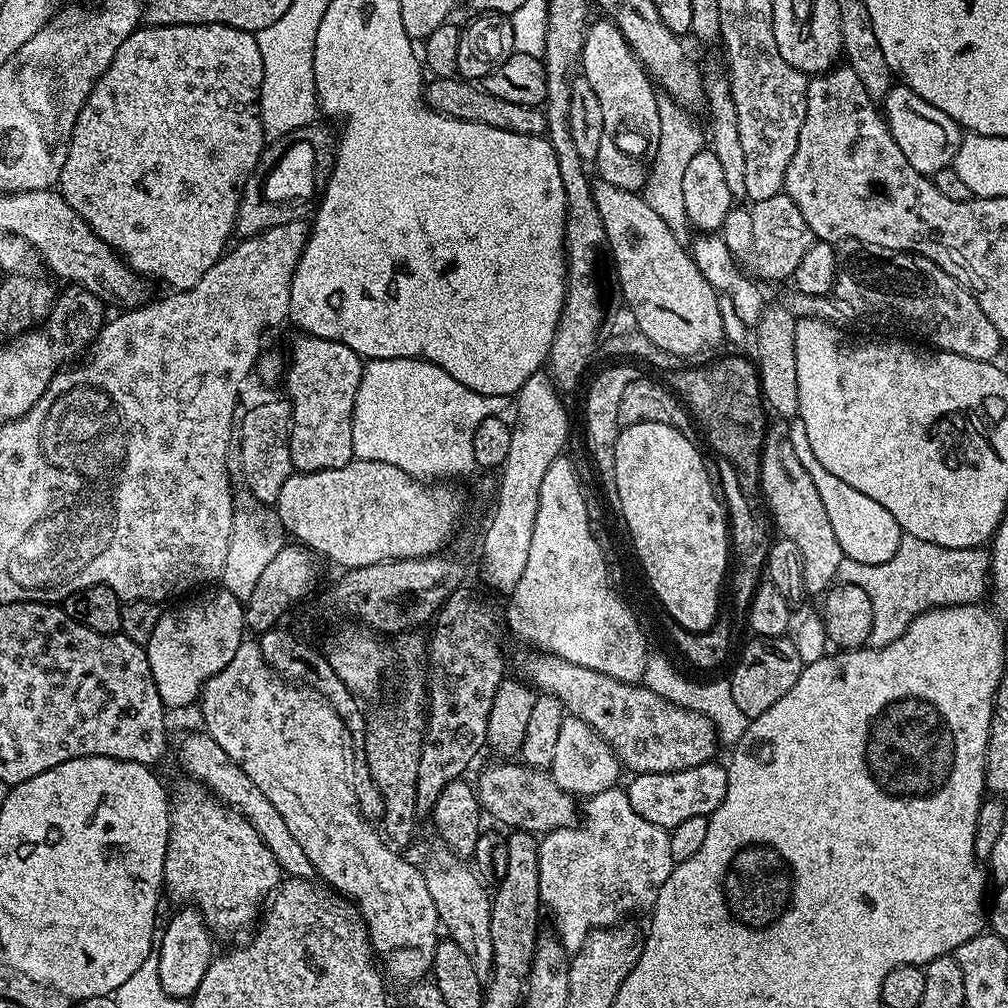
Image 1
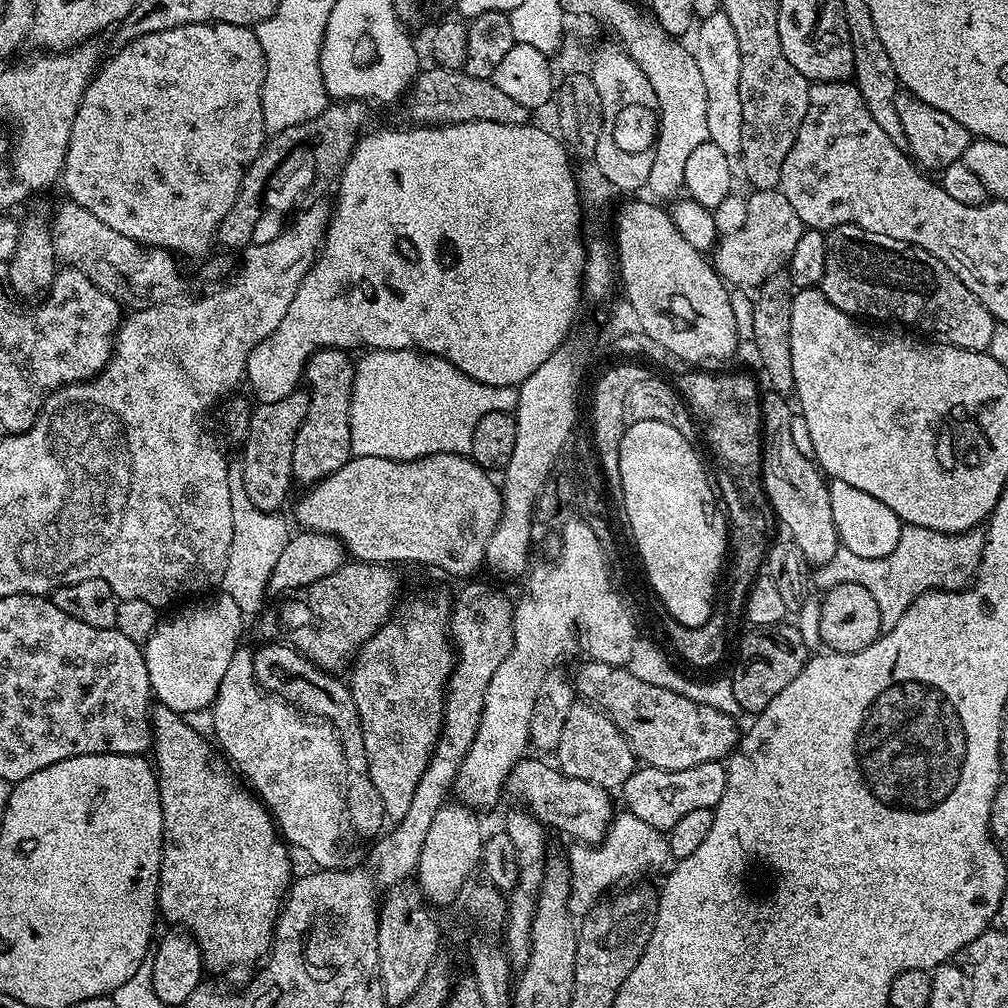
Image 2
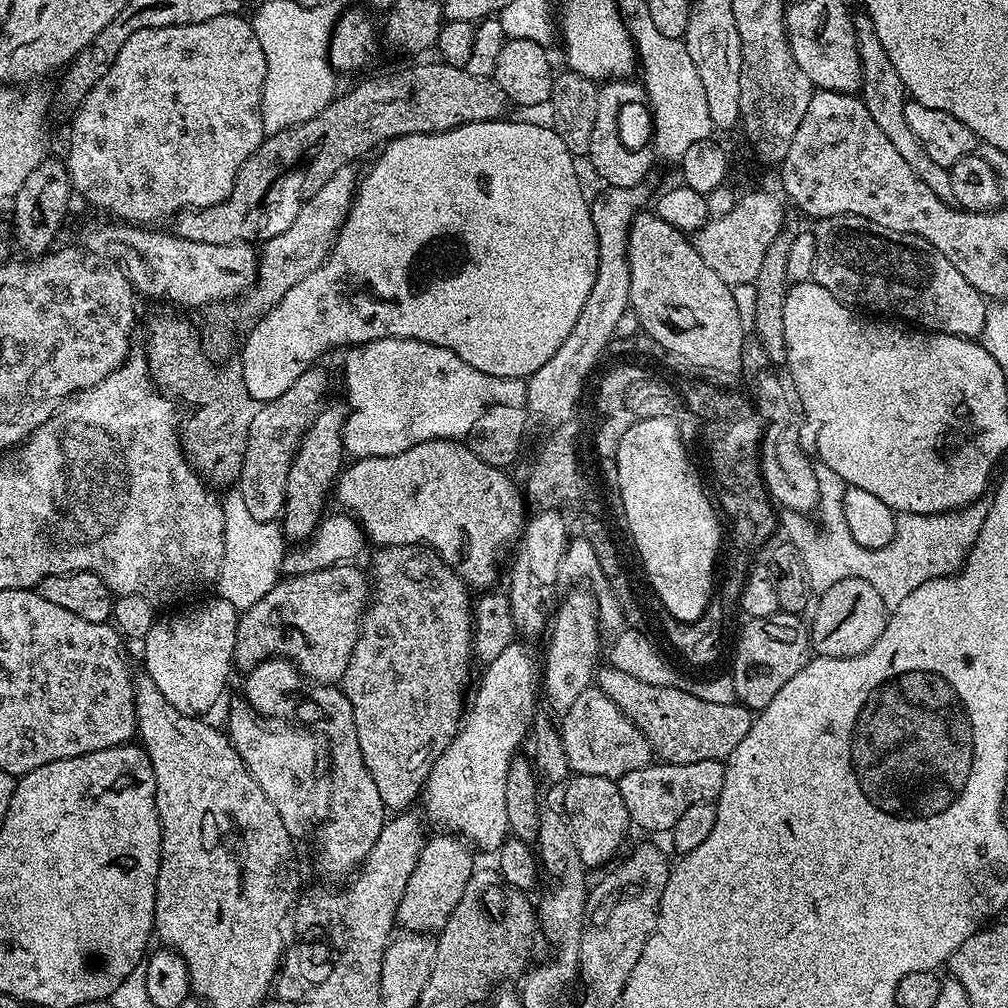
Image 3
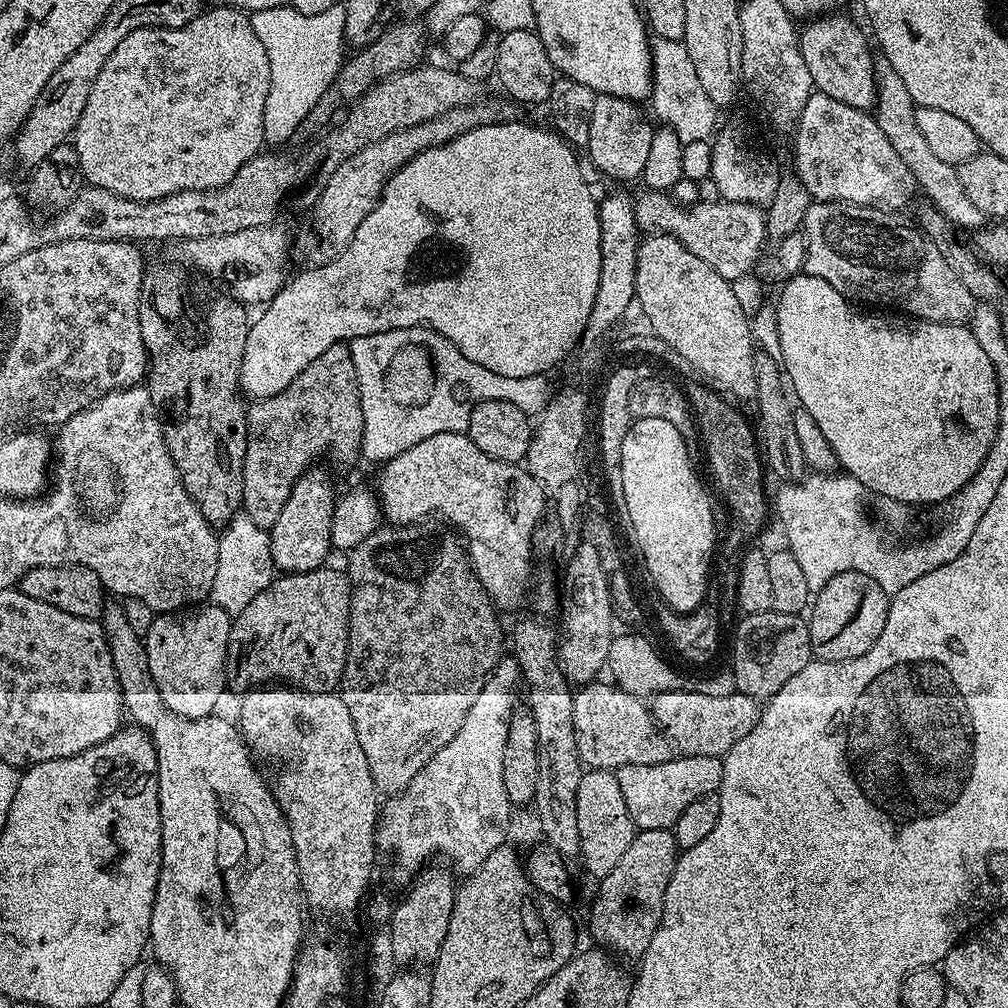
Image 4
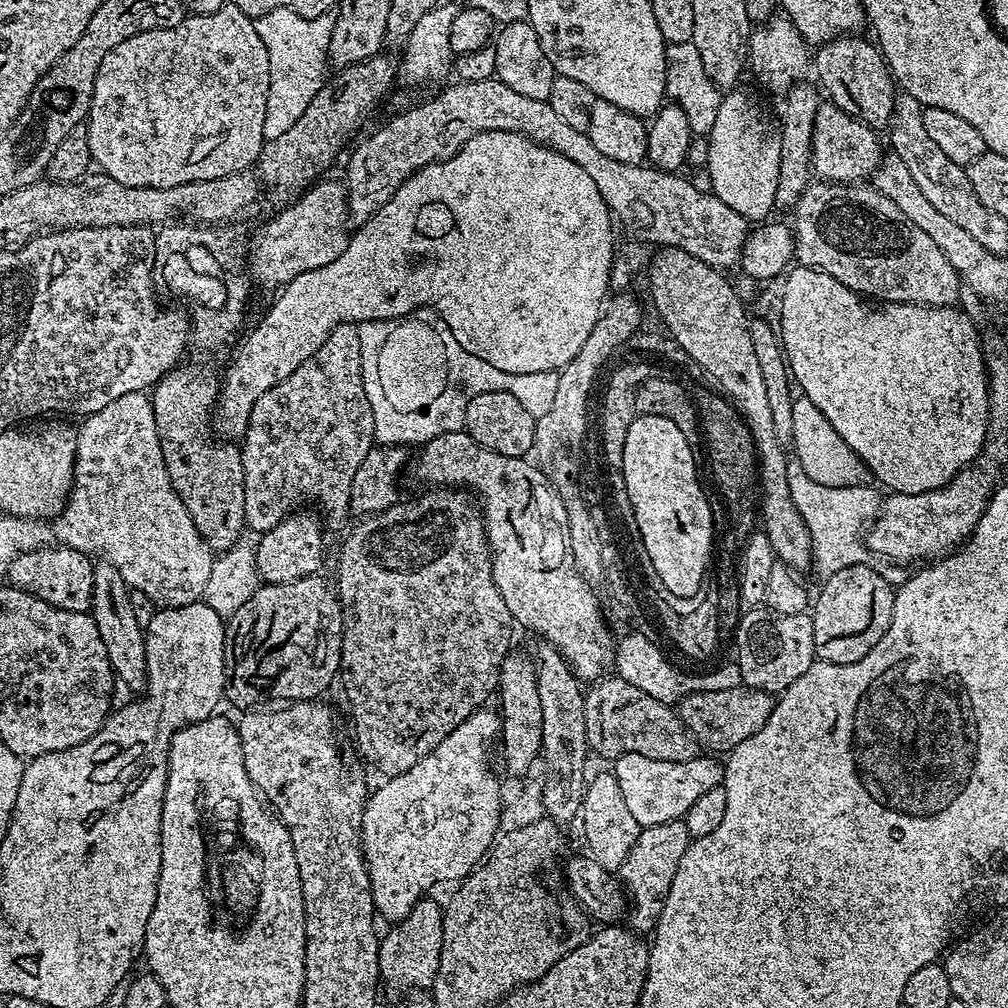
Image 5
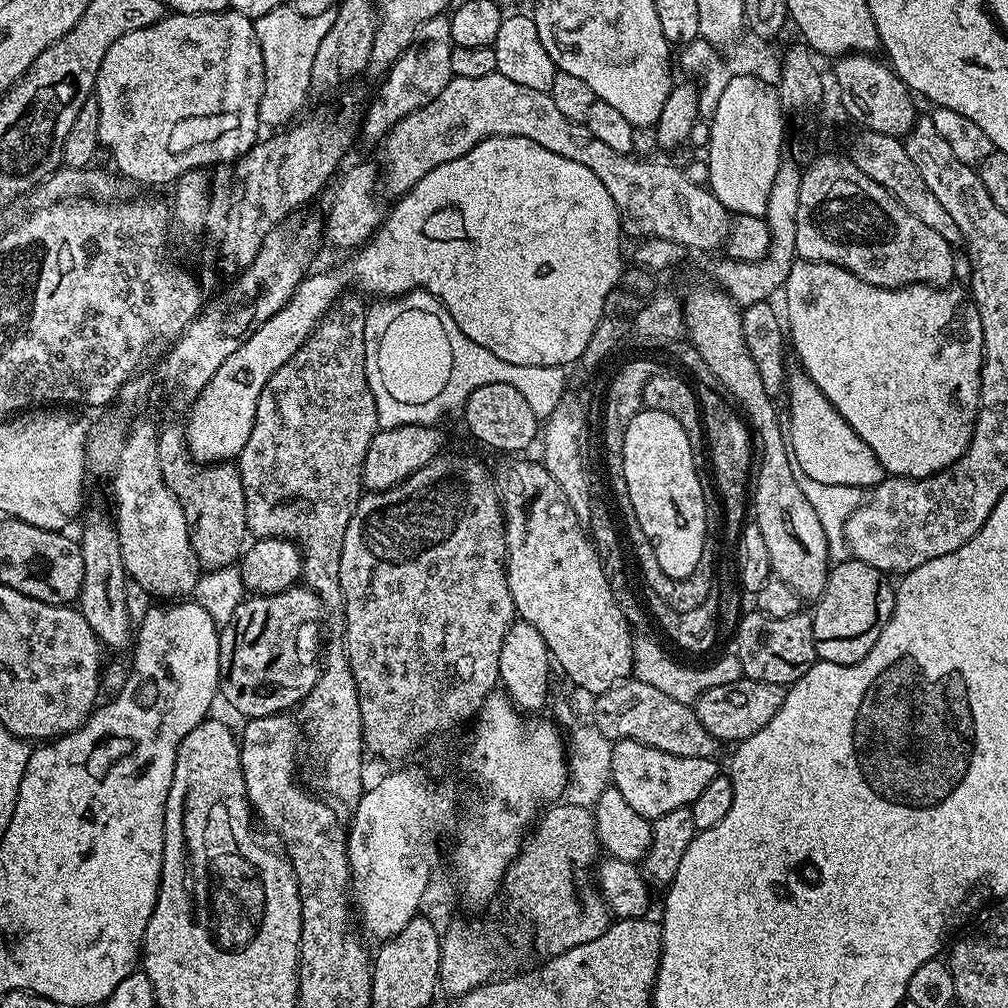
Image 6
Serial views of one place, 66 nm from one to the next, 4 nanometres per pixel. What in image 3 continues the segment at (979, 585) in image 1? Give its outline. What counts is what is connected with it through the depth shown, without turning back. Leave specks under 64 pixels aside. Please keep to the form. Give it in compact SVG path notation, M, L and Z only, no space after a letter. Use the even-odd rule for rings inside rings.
M820 466L817 467L818 494L820 503L820 529L808 521L807 515L799 512L785 511L782 516L782 528L788 531L787 543L794 545L804 559L808 586L812 590L823 590L834 586L834 582L842 582L842 578L862 578L862 582L870 582L874 591L882 597L885 609L891 610L899 606L911 592L918 590L922 582L933 580L939 576L953 576L964 565L964 559L970 554L974 542L978 538L978 530L982 530L982 522L986 522L988 504L977 502L968 504L964 508L957 508L954 512L935 512L934 514L914 514L913 512L901 512L896 516L896 529L894 530L892 543L887 548L867 548L859 545L851 536L846 518L844 517L844 494L846 485L842 478L834 470Z

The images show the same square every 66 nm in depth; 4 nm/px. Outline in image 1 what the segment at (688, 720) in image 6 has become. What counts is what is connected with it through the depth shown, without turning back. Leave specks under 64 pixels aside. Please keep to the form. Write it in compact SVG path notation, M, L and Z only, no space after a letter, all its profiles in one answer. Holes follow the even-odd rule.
M565 715L558 732L558 742L555 743L554 760L550 767L550 774L562 790L572 793L578 798L587 798L598 794L602 790L617 787L616 780L622 773L622 765L614 750L578 716Z

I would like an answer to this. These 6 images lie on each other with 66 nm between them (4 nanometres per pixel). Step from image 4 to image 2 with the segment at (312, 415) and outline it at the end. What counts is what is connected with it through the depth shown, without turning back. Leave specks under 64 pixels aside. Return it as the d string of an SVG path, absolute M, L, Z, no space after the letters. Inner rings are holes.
M297 390L289 392L286 398L281 400L270 400L259 405L260 409L253 411L248 418L248 435L242 441L244 447L244 481L246 482L246 494L250 494L250 502L258 506L263 512L276 512L279 504L288 496L288 484L292 479L292 451L294 450L294 438L300 429L300 423L308 413L307 391Z

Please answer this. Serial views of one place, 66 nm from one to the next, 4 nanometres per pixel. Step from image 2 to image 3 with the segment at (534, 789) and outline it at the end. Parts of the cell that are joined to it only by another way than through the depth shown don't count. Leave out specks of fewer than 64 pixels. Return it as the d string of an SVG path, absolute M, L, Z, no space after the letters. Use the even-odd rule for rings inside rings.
M576 774L563 785L563 788L562 811L568 817L568 825L574 834L574 846L578 846L578 854L582 858L585 869L592 870L604 863L607 865L610 862L608 860L623 844L628 828L631 829L632 826L619 783L598 775Z

